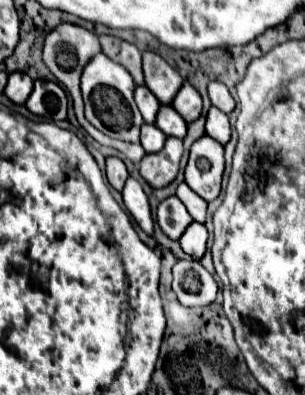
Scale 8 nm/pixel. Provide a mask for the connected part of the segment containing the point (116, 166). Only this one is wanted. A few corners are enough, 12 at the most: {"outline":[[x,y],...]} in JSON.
{"outline":[[116,157],[106,159],[108,183],[122,191],[128,171]]}

